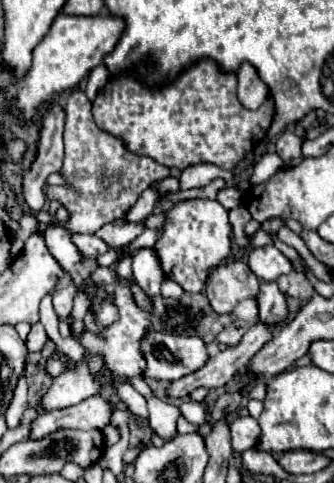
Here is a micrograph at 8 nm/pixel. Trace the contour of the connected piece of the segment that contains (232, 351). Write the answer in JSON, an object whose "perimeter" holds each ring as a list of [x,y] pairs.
{"perimeter":[[[258,322],[242,336],[238,346],[230,346],[224,352],[210,356],[200,370],[172,382],[172,386],[168,388],[168,394],[174,398],[184,398],[200,386],[206,386],[206,388],[224,386],[228,380],[232,380],[238,374],[238,370],[248,366],[254,354],[272,338],[272,334],[274,332],[268,330],[268,326],[260,326]]]}

